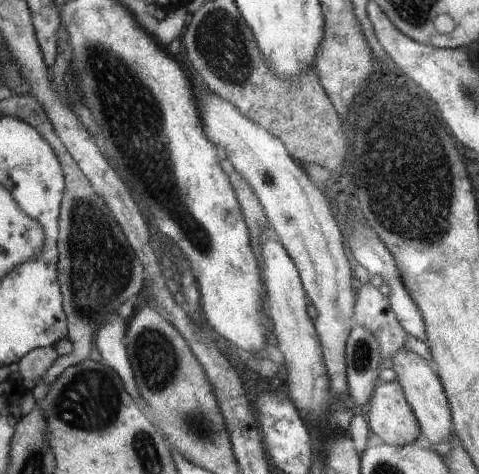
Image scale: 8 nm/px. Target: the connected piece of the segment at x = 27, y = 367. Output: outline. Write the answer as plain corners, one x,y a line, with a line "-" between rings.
50,346
30,350
26,356
22,356
18,360
18,370
28,386
27,390
34,387
34,384
48,372
48,368
54,364
54,360
58,357
55,347

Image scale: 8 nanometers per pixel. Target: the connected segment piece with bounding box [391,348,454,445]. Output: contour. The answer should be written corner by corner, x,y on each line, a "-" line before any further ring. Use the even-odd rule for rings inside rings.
400,348
391,359
393,361
392,369
396,373
395,380
402,386
404,396
415,412
421,434
428,438
432,445
450,440
450,436
454,435
452,415
444,392
444,386
442,386
438,374
418,354
408,352
406,348

